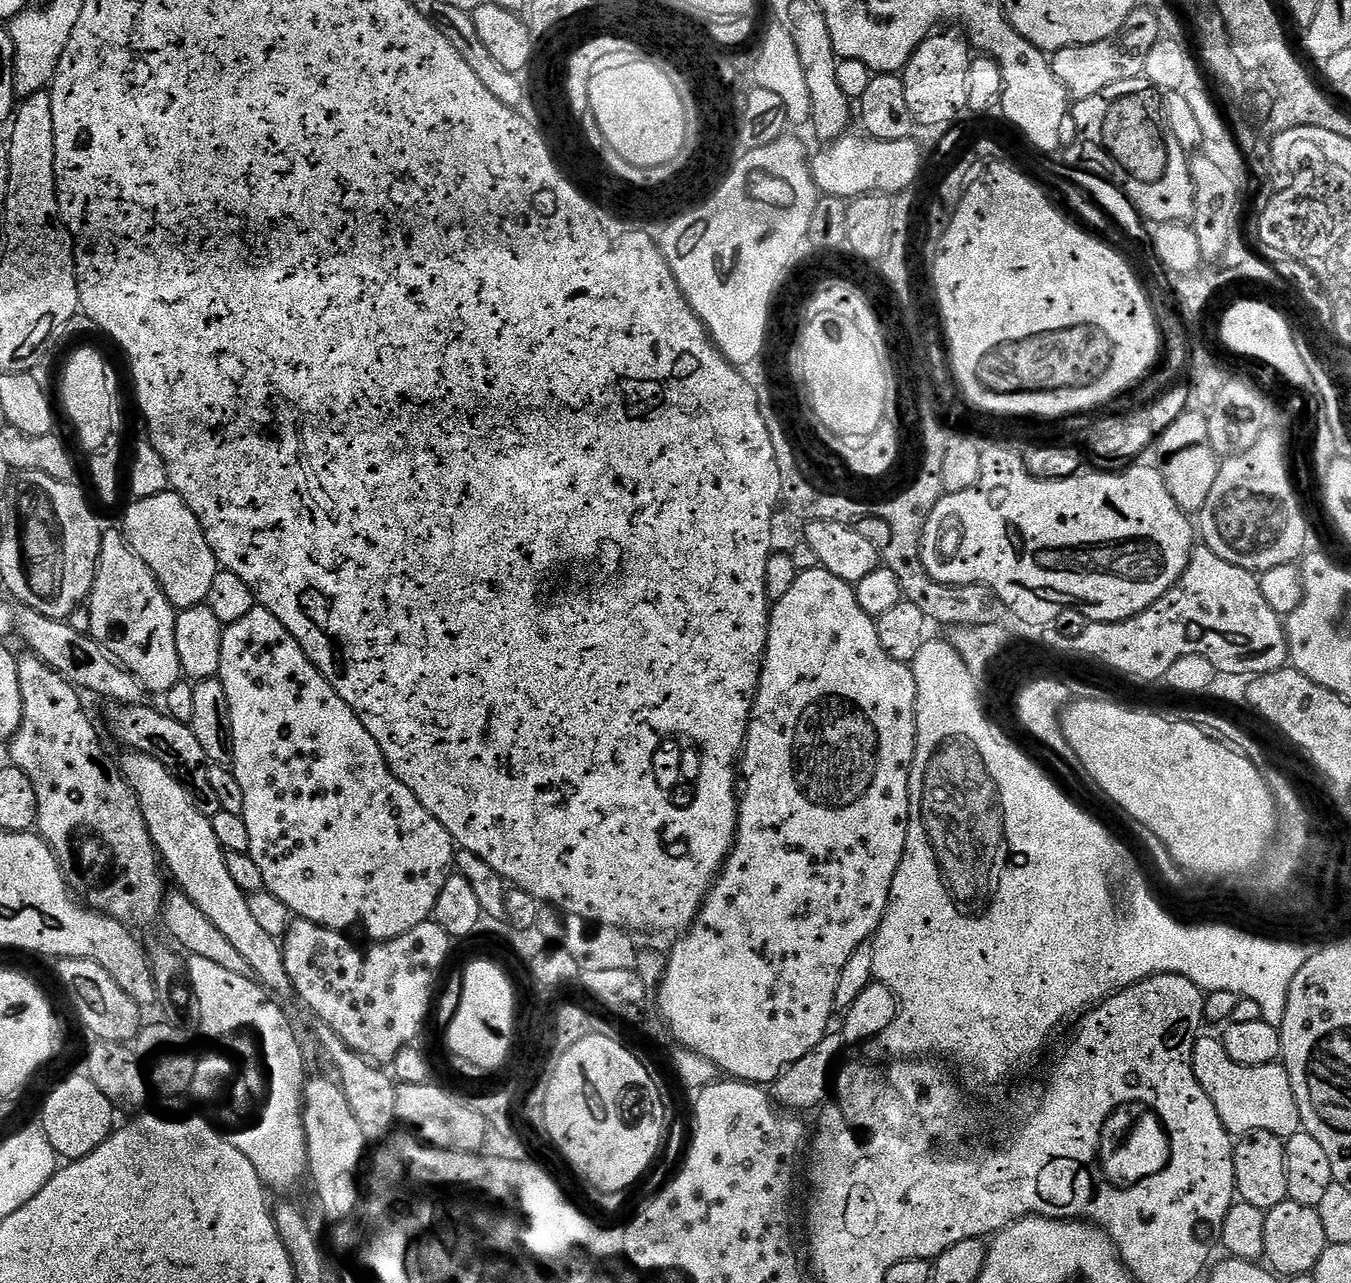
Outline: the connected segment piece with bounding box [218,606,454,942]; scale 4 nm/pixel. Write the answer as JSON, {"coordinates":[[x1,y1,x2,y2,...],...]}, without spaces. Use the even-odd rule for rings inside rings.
{"coordinates":[[254,607,246,618,238,618,238,622,227,625,222,638,222,662,220,663,220,684,225,688,226,702,229,704,229,726,231,728,231,761,232,773,238,778,239,785,242,786,242,802,244,803,244,821,246,822,246,834,250,834,250,846,248,855,254,858,254,866,262,870,262,882,264,888,278,902,286,902,286,906,292,911,293,917,301,920,309,920,317,926,332,929,336,932,348,934,351,928,361,928,369,941,387,942,404,936,414,926,418,926,423,920,429,919,435,913,438,894,442,894,442,886,446,886,448,877,454,872,454,845,452,836,414,798,410,786,406,786,388,769,388,760,382,754,378,742,370,738,370,730,362,726,358,714,342,702,342,698,330,686,328,679,319,672,318,669,306,658,302,646,270,614,270,610,262,607]]}

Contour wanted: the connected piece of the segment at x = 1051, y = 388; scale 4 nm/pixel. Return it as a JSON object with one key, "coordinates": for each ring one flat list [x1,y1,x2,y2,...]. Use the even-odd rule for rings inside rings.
{"coordinates":[[1076,322,1062,328,1030,332,1020,338,988,346,988,350,976,362,974,384,990,386,990,396,1000,398,1032,396,1032,380,1028,378,1034,378,1034,396,1074,392,1074,386,1088,384,1094,378,1104,378,1110,372,1116,354,1120,354,1118,346,1122,344,1114,342,1114,338,1106,332,1106,328,1094,322],[996,388,1000,392,996,392]]}

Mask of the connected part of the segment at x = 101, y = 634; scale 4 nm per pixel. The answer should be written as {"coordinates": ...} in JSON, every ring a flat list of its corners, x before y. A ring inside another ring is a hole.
{"coordinates":[[105,531,104,540,100,543,100,561,96,564,96,577,86,601,89,624,87,627,90,629,92,639,97,640,116,663,123,664,128,671,134,673,144,683,149,693,163,694,182,680,176,645,178,612,166,598,162,586,154,578,146,562,142,562,142,558,138,558,135,550,128,545,127,539,119,531,116,532]]}

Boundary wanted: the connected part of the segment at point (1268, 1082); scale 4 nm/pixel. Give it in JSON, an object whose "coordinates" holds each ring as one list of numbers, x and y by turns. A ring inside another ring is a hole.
{"coordinates":[[1204,1036,1192,1045,1192,1069,1196,1081,1206,1090,1210,1102,1218,1110,1220,1120,1229,1133,1250,1130,1270,1130,1275,1136,1287,1138,1301,1131,1300,1111,1288,1071,1283,1063,1246,1066,1234,1062,1226,1054,1223,1043,1212,1036]]}

